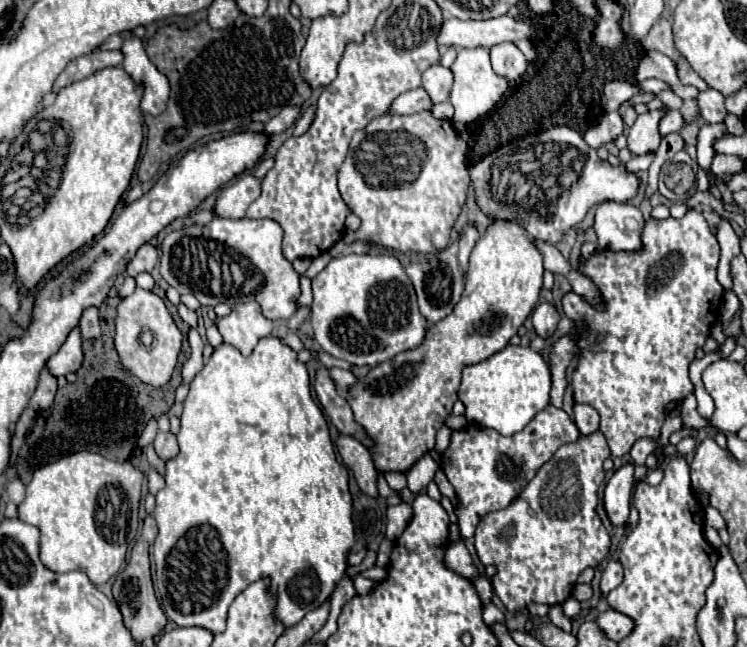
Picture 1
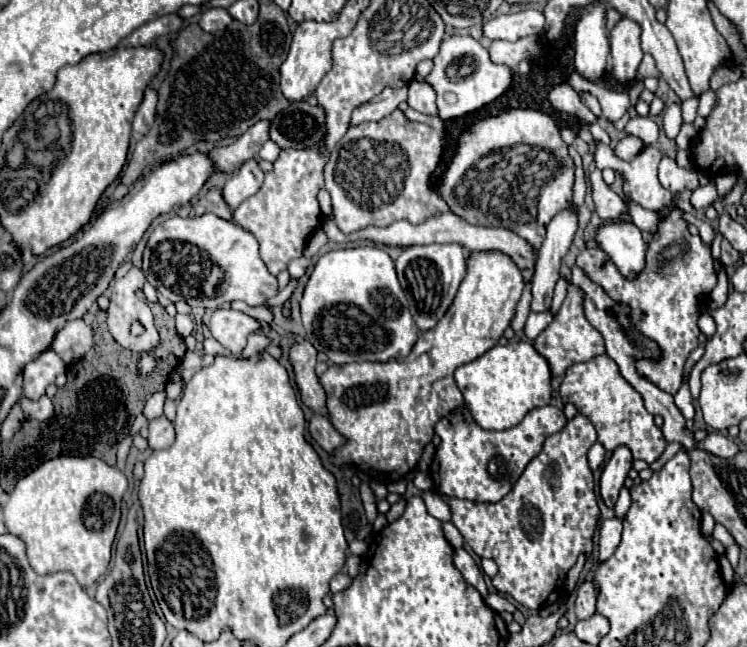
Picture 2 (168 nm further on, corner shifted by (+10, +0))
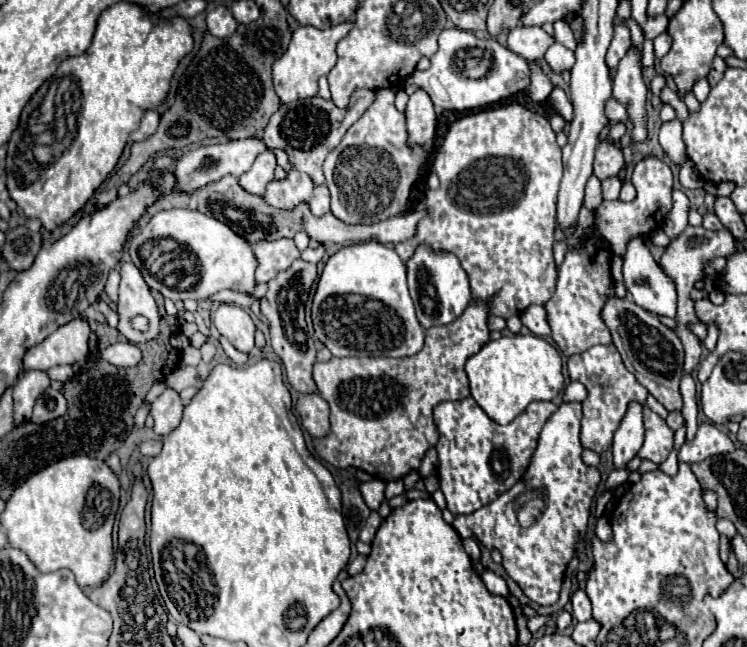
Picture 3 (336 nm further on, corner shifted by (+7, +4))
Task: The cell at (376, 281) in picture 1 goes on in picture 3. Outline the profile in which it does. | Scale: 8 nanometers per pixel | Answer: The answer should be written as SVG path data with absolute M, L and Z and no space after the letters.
M374 240L346 246L330 256L314 294L312 322L316 338L340 358L404 358L414 356L424 346L424 328L416 318L406 284L406 264L394 248Z

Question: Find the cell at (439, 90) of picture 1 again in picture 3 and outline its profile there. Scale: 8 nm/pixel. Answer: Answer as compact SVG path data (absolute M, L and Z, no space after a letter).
M416 90L404 110L406 130L408 130L408 146L430 148L436 132L436 114L430 96L424 90Z

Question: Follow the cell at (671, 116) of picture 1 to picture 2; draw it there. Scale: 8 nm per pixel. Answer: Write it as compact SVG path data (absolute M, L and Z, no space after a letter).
M631 118L625 126L625 132L639 136L645 144L655 144L659 138L659 126L653 118Z

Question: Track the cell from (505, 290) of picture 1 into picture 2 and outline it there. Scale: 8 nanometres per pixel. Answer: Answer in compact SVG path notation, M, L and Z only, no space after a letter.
M471 252L467 256L467 274L457 290L453 304L435 328L419 336L407 358L389 362L353 362L343 366L329 366L329 370L319 380L323 390L327 392L331 424L347 438L347 444L331 454L331 462L337 466L353 464L357 470L365 472L371 480L381 484L403 480L407 472L417 466L425 444L431 442L433 426L437 424L437 420L447 416L451 410L463 406L463 396L453 380L453 372L459 366L483 356L499 342L505 328L511 326L523 286L525 284L521 268L517 268L517 264L509 260L509 256L501 256L501 252Z

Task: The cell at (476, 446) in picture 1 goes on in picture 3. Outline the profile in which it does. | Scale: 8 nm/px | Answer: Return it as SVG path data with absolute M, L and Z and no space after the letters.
M472 396L454 402L440 402L434 408L438 430L438 480L454 516L466 516L490 504L510 490L526 472L544 422L556 412L552 402L532 402L510 424L496 424Z

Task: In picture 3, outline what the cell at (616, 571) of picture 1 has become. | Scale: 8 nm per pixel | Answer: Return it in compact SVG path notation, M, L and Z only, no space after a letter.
M576 590L572 596L572 616L578 622L586 622L592 618L592 604L584 590Z

